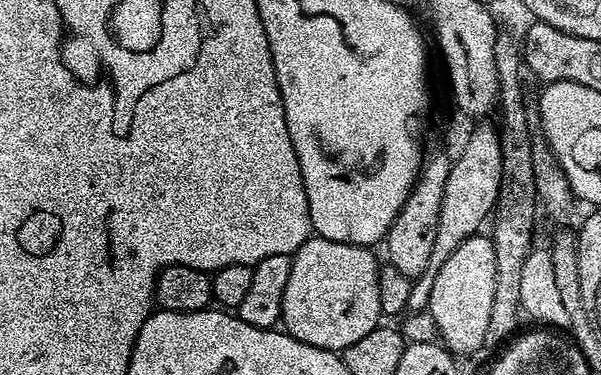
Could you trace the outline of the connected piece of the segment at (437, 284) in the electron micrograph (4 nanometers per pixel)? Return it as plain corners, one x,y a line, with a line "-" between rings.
483,233
458,244
458,249
452,253
450,260
446,260
438,268
427,312
434,316
434,324
438,324
439,341
453,355
472,354
483,347
490,321
490,308
493,307
494,288
495,248
491,237

